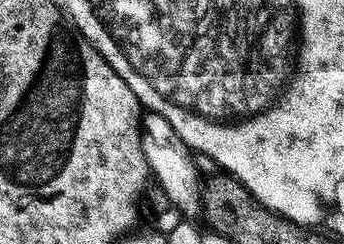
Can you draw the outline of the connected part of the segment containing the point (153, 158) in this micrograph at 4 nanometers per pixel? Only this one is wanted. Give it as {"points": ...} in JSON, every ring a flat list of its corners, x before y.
{"points":[[152,112,146,113,142,119,141,143,147,156,150,173,156,185,168,196,170,207,174,211,177,209,181,213,178,215,186,219,200,219,203,214,203,177,201,178,200,172,197,171,198,159,194,151,181,139,179,132,175,132,175,128,171,128,171,124,163,120,163,116]]}

